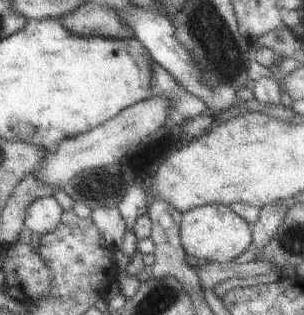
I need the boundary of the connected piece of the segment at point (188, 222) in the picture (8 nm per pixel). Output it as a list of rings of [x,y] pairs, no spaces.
[[[207,204],[182,213],[179,241],[186,255],[193,255],[207,262],[227,263],[247,250],[251,245],[252,235],[250,225],[235,211],[231,211],[231,207],[223,204]]]

